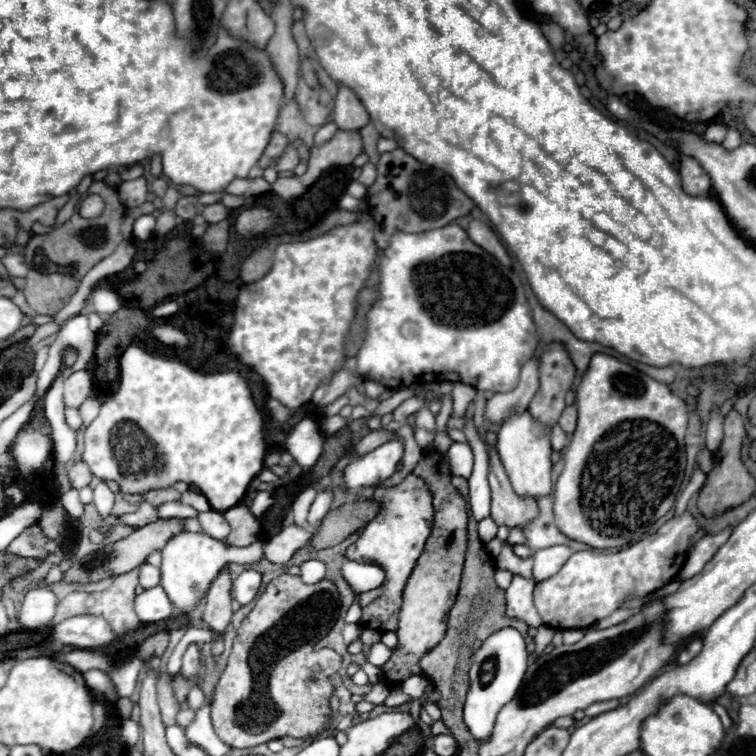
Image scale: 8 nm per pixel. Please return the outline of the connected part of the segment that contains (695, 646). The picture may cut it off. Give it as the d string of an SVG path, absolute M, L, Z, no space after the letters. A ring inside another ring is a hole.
M694 638L694 640L690 640L688 644L684 644L684 646L678 650L676 662L684 666L684 664L688 664L690 660L694 660L700 652L702 652L702 640L700 640L700 638Z

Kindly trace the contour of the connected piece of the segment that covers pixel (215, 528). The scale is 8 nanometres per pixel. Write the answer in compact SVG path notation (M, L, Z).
M210 510L210 512L200 512L198 514L198 520L204 528L204 532L216 540L224 540L230 532L230 526L224 518L222 512L216 512L216 510Z

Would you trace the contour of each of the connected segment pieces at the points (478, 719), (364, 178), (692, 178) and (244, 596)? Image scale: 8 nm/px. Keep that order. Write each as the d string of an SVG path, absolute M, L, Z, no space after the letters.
M504 628L500 632L494 632L476 652L474 662L470 666L470 688L464 704L464 722L478 744L490 740L496 716L502 710L502 706L506 706L516 696L524 680L526 666L528 666L526 642L520 636L520 632L514 628Z
M368 162L368 164L364 164L364 166L362 166L362 172L360 172L358 182L362 182L364 186L370 186L374 180L376 180L376 166Z
M680 154L680 178L682 188L686 194L692 196L692 192L700 192L700 196L710 192L710 176L704 172L704 168L698 164L696 158Z
M244 570L236 580L234 580L234 586L232 586L232 594L234 598L240 602L240 604L250 604L256 594L258 594L258 588L262 584L262 574L258 570Z

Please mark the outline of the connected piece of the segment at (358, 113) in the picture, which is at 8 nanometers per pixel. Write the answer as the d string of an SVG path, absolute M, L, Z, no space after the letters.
M340 86L334 106L336 126L342 130L360 130L368 120L370 116L358 96L348 86Z

